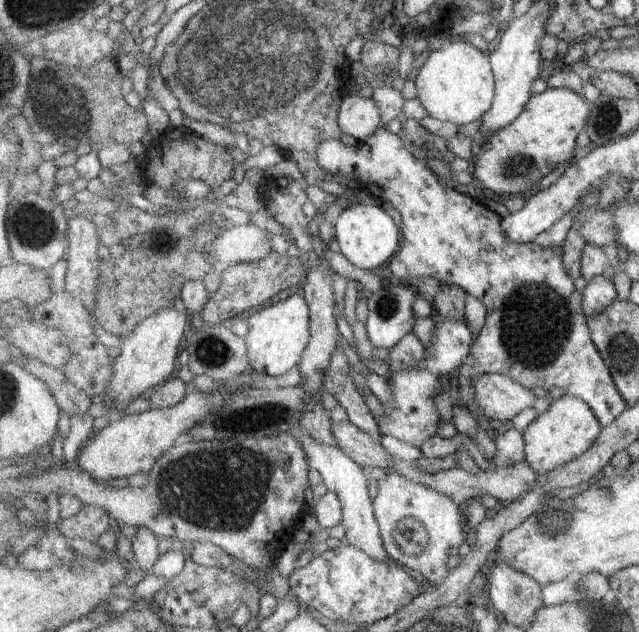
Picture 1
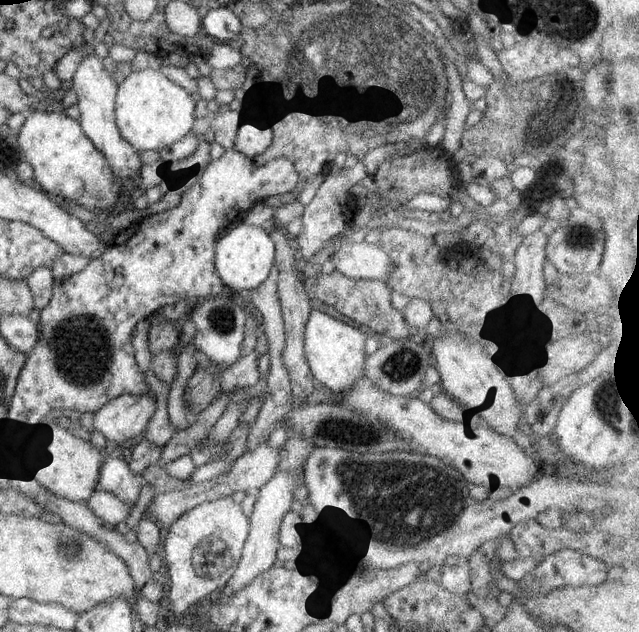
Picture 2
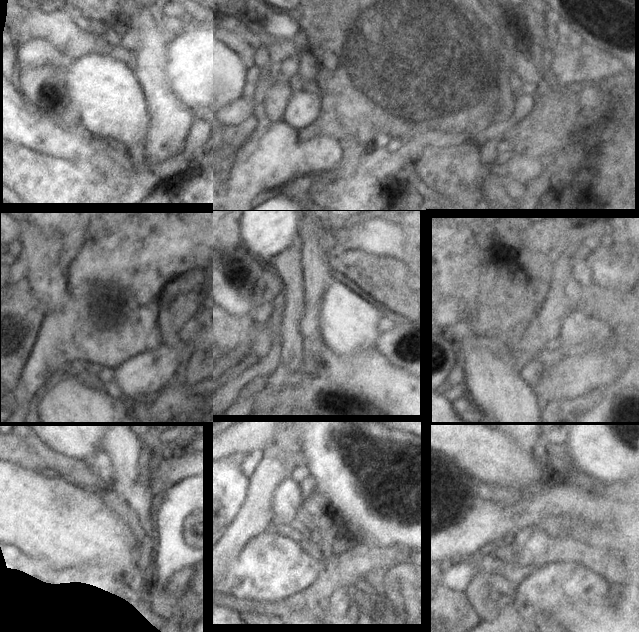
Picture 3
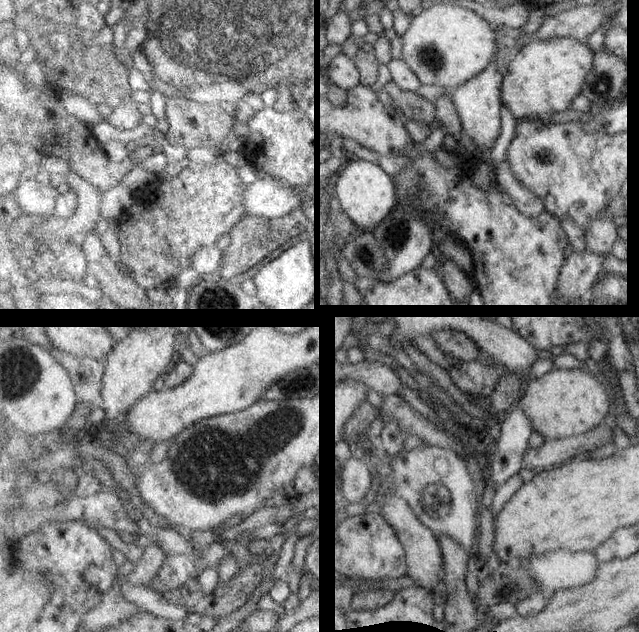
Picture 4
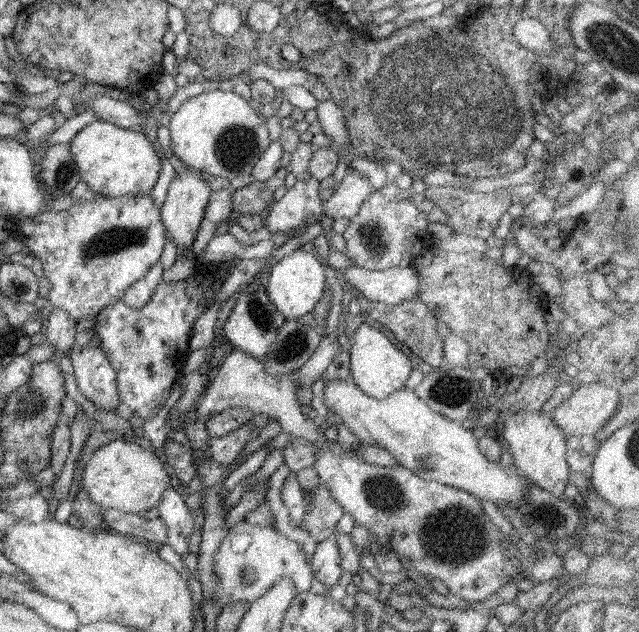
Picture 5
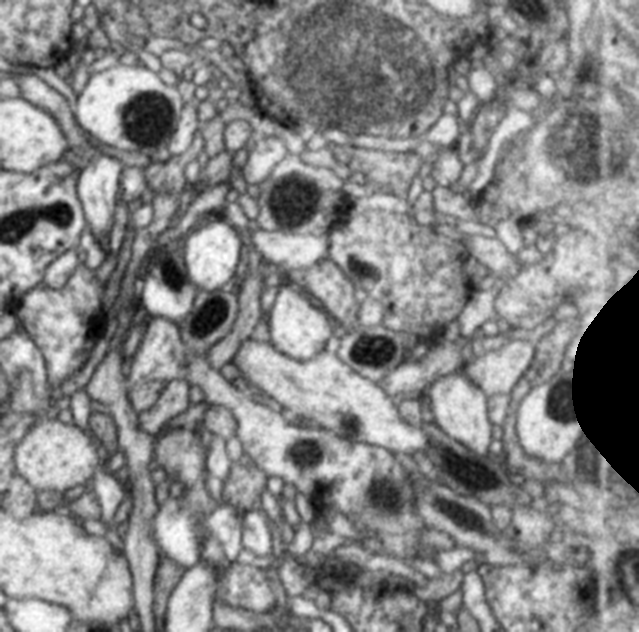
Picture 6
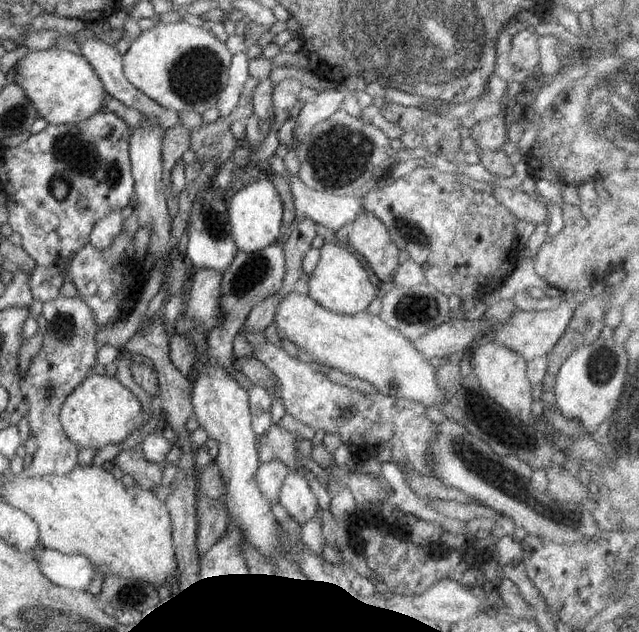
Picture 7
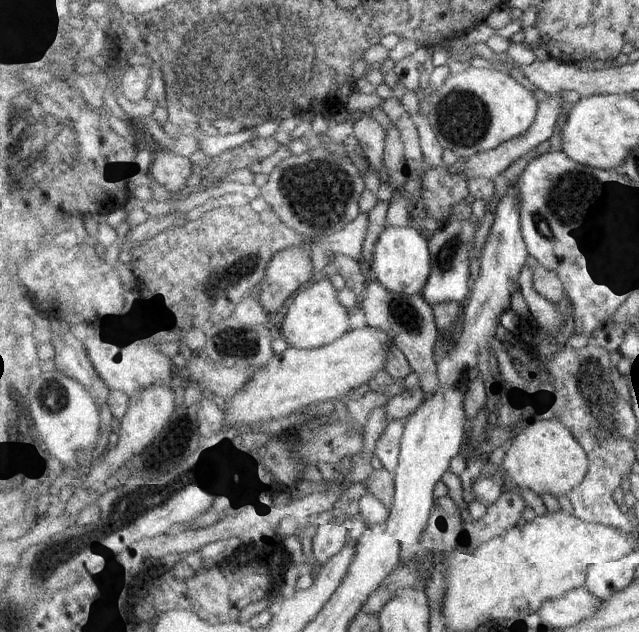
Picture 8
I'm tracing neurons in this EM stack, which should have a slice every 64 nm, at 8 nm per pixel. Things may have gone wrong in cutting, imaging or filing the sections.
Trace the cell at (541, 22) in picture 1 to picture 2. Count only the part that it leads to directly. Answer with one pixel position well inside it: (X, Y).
(95, 86)

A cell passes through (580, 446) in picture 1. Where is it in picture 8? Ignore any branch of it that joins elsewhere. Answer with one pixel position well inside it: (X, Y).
(543, 457)

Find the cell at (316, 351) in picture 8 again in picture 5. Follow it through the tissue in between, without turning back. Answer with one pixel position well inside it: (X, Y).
(436, 449)

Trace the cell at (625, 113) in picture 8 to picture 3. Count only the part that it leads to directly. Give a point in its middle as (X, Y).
(108, 96)

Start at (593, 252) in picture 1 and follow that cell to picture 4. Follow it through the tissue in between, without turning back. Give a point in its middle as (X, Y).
(600, 237)

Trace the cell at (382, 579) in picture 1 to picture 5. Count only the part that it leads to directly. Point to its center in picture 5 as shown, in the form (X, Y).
(316, 622)

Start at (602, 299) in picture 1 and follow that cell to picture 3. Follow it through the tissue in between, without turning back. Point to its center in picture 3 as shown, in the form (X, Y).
(50, 287)

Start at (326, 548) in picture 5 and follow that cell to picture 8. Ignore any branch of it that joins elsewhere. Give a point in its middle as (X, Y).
(332, 534)

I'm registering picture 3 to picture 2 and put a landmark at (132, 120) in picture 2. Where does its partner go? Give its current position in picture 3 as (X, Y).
(186, 71)

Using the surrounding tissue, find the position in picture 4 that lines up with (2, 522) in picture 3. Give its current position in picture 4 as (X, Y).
(631, 507)

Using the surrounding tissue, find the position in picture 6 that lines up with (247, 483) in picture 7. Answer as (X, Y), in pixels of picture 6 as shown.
(206, 527)

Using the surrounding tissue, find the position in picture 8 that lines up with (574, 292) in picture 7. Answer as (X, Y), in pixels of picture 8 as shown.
(77, 323)

